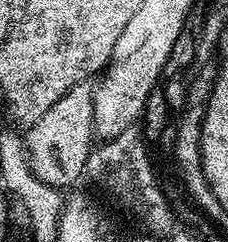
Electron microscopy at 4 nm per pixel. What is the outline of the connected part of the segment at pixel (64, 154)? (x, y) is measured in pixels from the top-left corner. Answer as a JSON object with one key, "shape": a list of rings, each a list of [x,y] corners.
{"shape":[[[86,84],[74,86],[25,131],[26,155],[30,157],[32,172],[44,184],[67,188],[78,177],[81,179],[85,175],[86,162],[90,158],[95,138],[91,87]]]}

